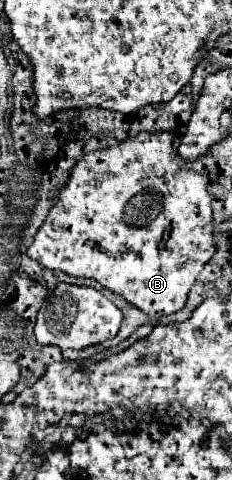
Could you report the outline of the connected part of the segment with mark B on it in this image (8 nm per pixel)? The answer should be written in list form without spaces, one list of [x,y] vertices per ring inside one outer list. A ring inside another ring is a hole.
[[[142,132],[124,140],[120,146],[90,152],[90,156],[78,160],[66,188],[60,192],[58,204],[50,210],[44,226],[38,230],[28,256],[50,270],[62,270],[78,278],[92,278],[148,316],[160,318],[182,310],[192,284],[198,280],[198,274],[216,248],[212,236],[210,196],[206,190],[208,180],[180,162],[180,158],[172,156],[174,148],[170,132]],[[174,226],[176,246],[160,250],[166,230],[170,234]]]

